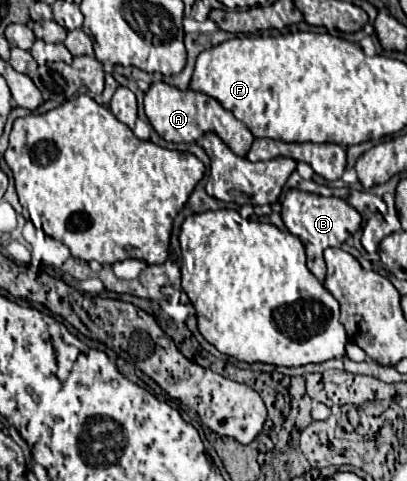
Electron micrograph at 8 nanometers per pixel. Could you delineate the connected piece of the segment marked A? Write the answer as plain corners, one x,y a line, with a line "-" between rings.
165,82
153,84
145,94
145,114
155,132
167,142
197,142
205,132
215,132
237,156
245,156
253,144
253,134
239,122
233,112
225,110
215,98
203,92
181,92

